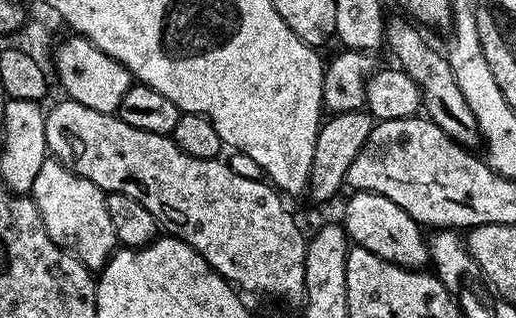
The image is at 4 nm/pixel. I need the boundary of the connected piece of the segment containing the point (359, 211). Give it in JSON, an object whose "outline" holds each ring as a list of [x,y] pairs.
{"outline":[[[361,190],[350,195],[347,207],[343,210],[341,225],[347,231],[348,239],[354,245],[373,252],[386,262],[392,262],[394,266],[403,266],[407,270],[423,270],[430,263],[431,253],[427,247],[428,235],[424,227],[405,212],[393,200],[389,200],[380,194],[370,194],[368,190]]]}

